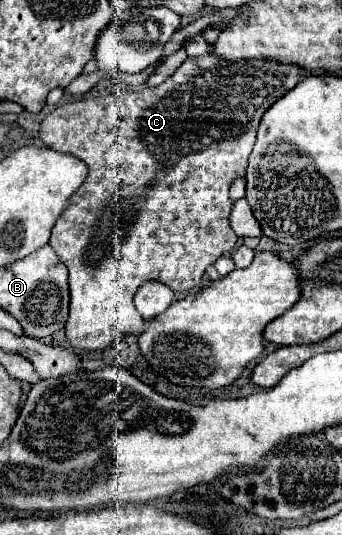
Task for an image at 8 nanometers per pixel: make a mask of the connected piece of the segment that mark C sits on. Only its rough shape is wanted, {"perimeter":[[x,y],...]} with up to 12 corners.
{"perimeter":[[187,59],[73,101],[89,167],[49,245],[75,351],[143,333],[135,291],[237,247],[233,177],[301,69]]}

